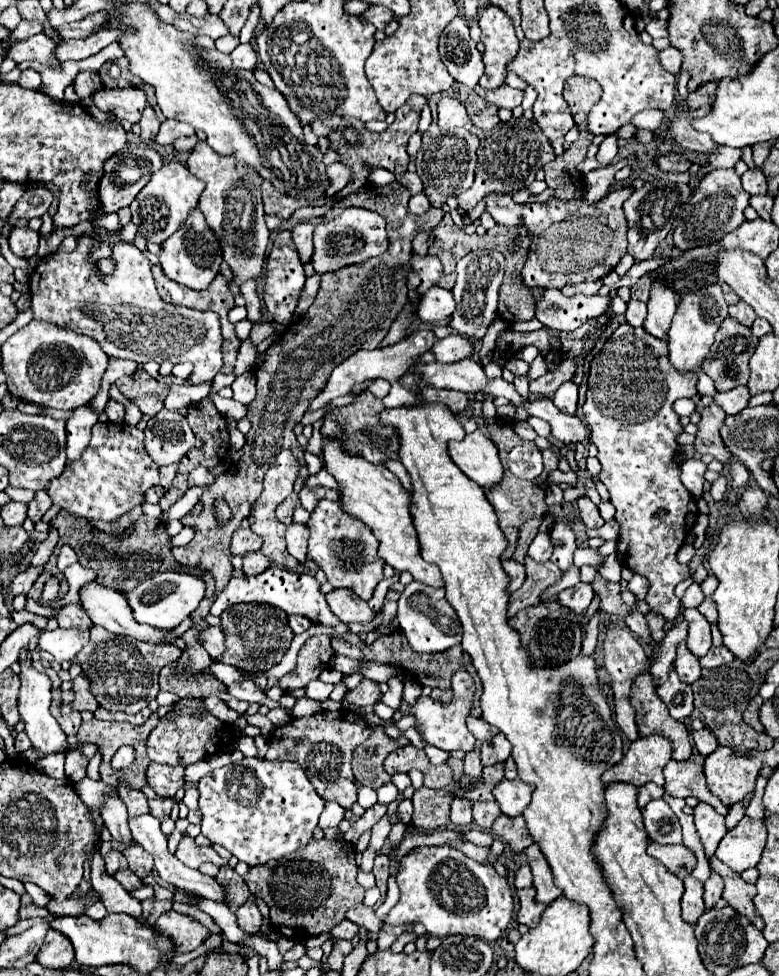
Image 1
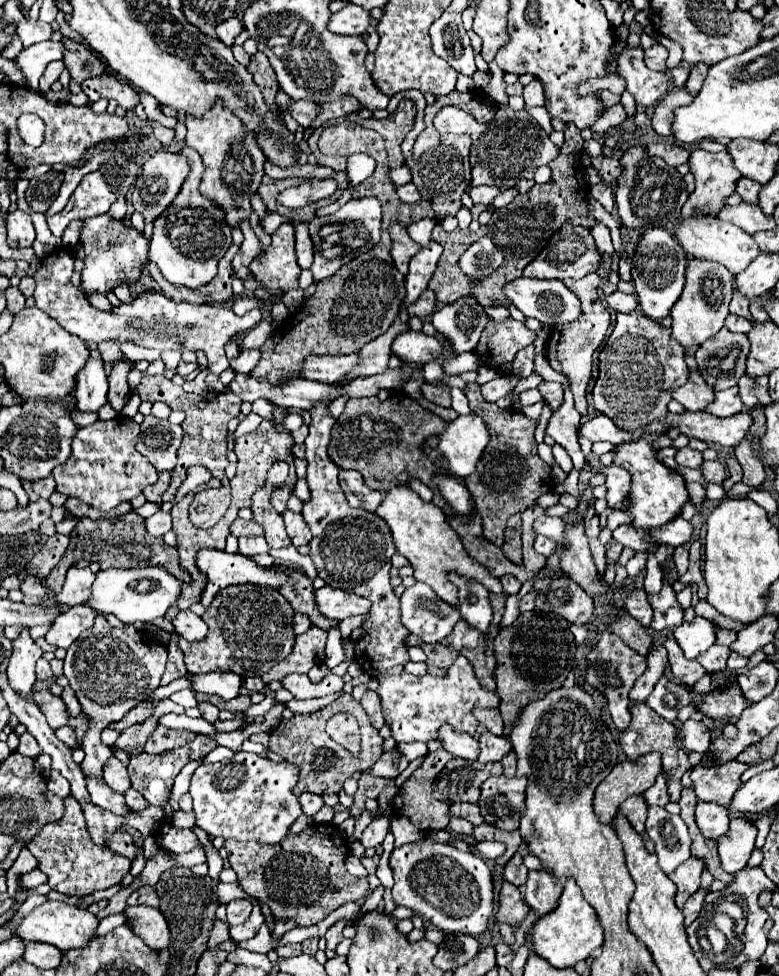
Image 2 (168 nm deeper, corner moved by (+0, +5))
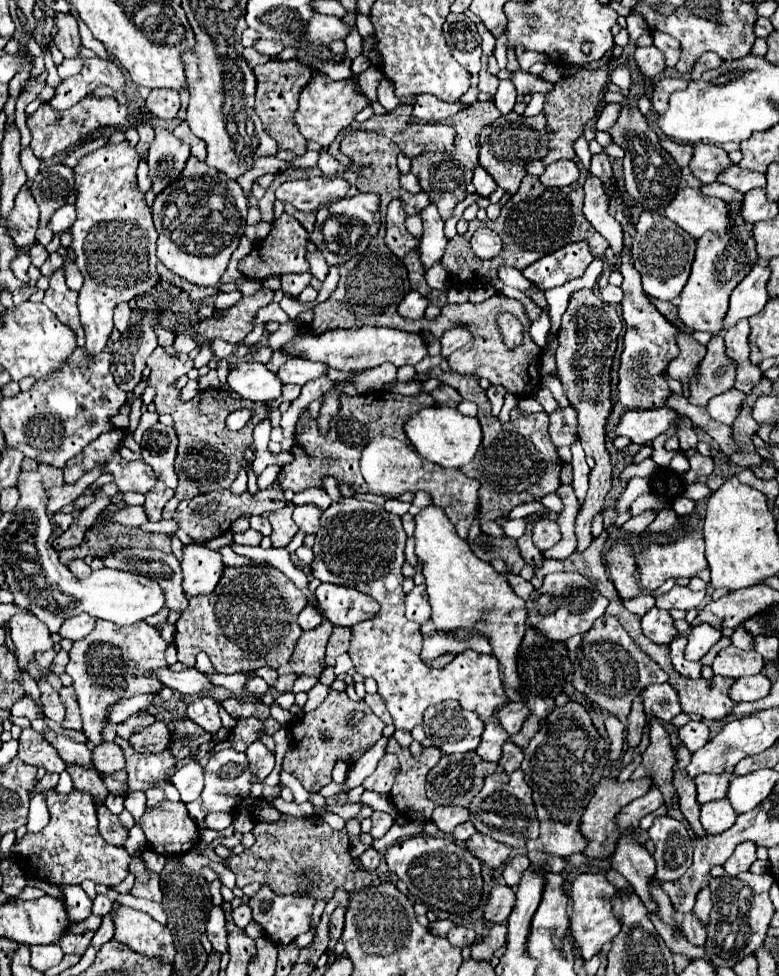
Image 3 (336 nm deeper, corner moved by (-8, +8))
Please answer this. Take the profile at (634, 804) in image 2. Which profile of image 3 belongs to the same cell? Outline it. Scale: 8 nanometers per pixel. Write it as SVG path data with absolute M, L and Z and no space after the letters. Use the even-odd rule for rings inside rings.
M634 836L620 838L612 856L612 868L634 886L648 912L656 912L656 902L650 894L650 886L656 880L656 864L648 850L636 844Z

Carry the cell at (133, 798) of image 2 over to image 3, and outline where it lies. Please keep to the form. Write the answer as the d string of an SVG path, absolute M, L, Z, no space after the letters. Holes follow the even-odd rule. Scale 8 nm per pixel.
M120 770L120 772L116 772L116 774L102 774L100 778L104 780L106 788L108 788L110 792L114 792L114 794L120 794L120 786L126 784L126 772L124 772L124 770Z

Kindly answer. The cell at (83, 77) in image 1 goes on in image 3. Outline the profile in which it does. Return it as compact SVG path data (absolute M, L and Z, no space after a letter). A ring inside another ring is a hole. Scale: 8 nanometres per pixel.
M56 12L54 14L54 20L56 20L56 26L58 26L58 32L54 36L54 44L58 46L58 50L64 54L64 58L74 58L78 56L78 50L80 48L80 36L78 36L78 22L72 14L60 14Z

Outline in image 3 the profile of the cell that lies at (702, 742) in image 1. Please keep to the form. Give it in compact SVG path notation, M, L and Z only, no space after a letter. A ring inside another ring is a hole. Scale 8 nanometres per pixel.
M690 720L688 724L684 724L680 730L678 730L678 738L680 742L690 750L690 752L696 752L698 748L702 748L706 742L708 742L708 726L700 720Z

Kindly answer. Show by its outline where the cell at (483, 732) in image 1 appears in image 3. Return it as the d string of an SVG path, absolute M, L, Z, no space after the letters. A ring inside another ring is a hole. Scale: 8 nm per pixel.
M522 700L510 702L510 704L506 704L504 708L500 708L500 712L498 712L498 722L500 722L502 728L512 736L512 734L516 734L516 732L522 728L524 720L528 718L528 714L530 714L530 710L528 710L528 706L524 706Z

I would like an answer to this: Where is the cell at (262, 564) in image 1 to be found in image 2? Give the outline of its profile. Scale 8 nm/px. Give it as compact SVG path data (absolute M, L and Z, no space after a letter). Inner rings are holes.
M240 537L238 543L240 543L238 551L240 551L242 555L248 555L248 557L258 555L258 553L268 553L268 551L270 551L264 537Z

